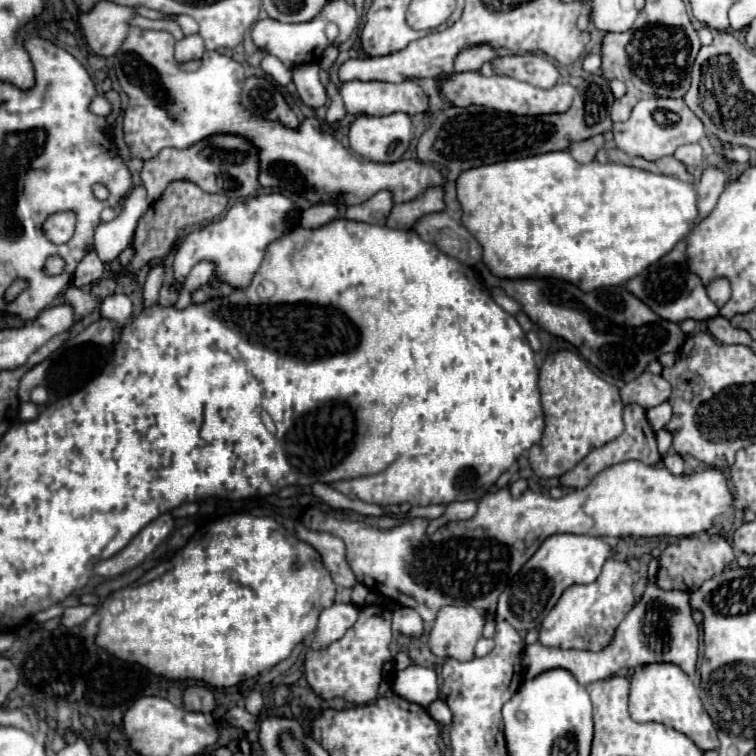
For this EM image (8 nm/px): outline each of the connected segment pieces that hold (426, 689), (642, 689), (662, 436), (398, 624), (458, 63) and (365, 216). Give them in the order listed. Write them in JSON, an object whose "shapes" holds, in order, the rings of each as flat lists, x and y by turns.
{"shapes":[[[412,665,404,671,396,671,394,693,398,693,400,697,412,703,420,703,422,707,428,707,432,701,438,699,436,673,432,669,418,665]],[[648,663,634,669,630,681,630,717,638,723,656,721,688,735,702,751,718,749,718,737,710,715,704,711,700,695,690,677,674,663]],[[660,429,660,431,656,431,656,439,658,439,658,451,662,455,666,455,668,449,672,447,672,433,668,429]],[[396,607,392,611,392,629,398,635,422,637,422,633,424,633,424,621,410,607]],[[474,45,458,53,454,61,454,69,456,71,478,71,484,61,492,61,496,57,498,53,492,45]],[[380,191,372,199,368,199,366,203,348,207,348,211,344,213,344,217,352,219,352,221,366,221,366,223,384,225,386,217,388,217,388,213,392,209,392,205,394,203,392,203,390,193,388,191]]]}

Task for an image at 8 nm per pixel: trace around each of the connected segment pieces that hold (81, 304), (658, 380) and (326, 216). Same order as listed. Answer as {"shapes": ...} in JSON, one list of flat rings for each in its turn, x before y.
{"shapes":[[[68,287,62,297,64,297,64,303,74,309,74,323,82,321,98,307,98,297,92,293,84,293,78,287]],[[644,371,644,375,638,375,630,383,626,383,620,389,624,403,638,403,646,409,652,409,670,397,670,383,662,375,652,375]],[[324,203,324,205,312,205,306,211,302,211,302,225,314,229,314,227,326,225,334,217,336,217,336,207,334,205,328,205,328,203]]]}

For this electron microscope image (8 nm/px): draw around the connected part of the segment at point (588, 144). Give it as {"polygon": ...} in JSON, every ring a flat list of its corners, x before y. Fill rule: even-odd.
{"polygon":[[594,135,590,139,584,141,576,141,570,145,568,153,578,161,578,163,590,163,596,155,596,151,604,145,604,137,602,135]]}

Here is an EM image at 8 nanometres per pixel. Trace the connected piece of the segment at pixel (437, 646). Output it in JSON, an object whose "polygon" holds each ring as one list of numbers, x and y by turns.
{"polygon":[[442,607,432,631,430,649,438,657,468,661,474,657,474,645,482,637,484,617,474,607]]}

